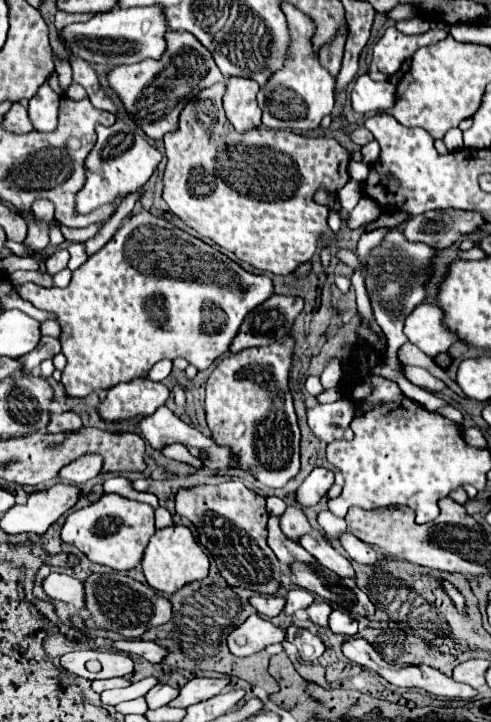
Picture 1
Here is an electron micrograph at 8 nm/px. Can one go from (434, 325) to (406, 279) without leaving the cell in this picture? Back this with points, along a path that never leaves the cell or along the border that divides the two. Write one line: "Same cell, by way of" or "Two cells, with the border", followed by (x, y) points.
Two cells, with the border (409, 341), (408, 337), (406, 336), (406, 334), (404, 334), (403, 331), (405, 321), (408, 319), (408, 316), (420, 304), (423, 304)

